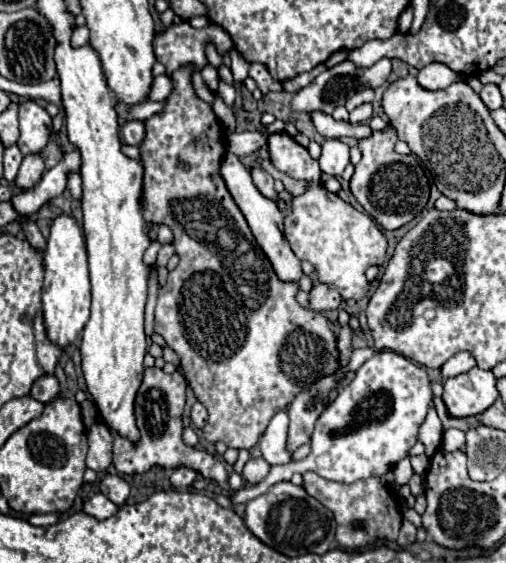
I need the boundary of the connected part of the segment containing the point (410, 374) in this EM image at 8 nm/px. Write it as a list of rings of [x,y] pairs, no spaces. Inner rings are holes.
[[[376,351],[374,357],[370,357],[354,375],[354,379],[340,389],[338,397],[326,407],[326,411],[318,417],[316,427],[310,437],[310,455],[298,463],[288,463],[288,465],[278,465],[272,467],[266,479],[258,485],[240,489],[234,493],[234,505],[238,503],[248,503],[250,499],[256,499],[258,495],[266,493],[266,489],[278,481],[290,481],[294,473],[304,473],[304,471],[314,471],[324,479],[330,481],[340,481],[340,483],[354,483],[358,479],[366,477],[382,477],[386,471],[394,469],[394,465],[402,459],[408,457],[408,451],[412,445],[418,441],[418,429],[426,419],[426,411],[432,405],[432,389],[430,389],[430,379],[426,371],[412,363],[410,359],[394,353],[394,351]]]

